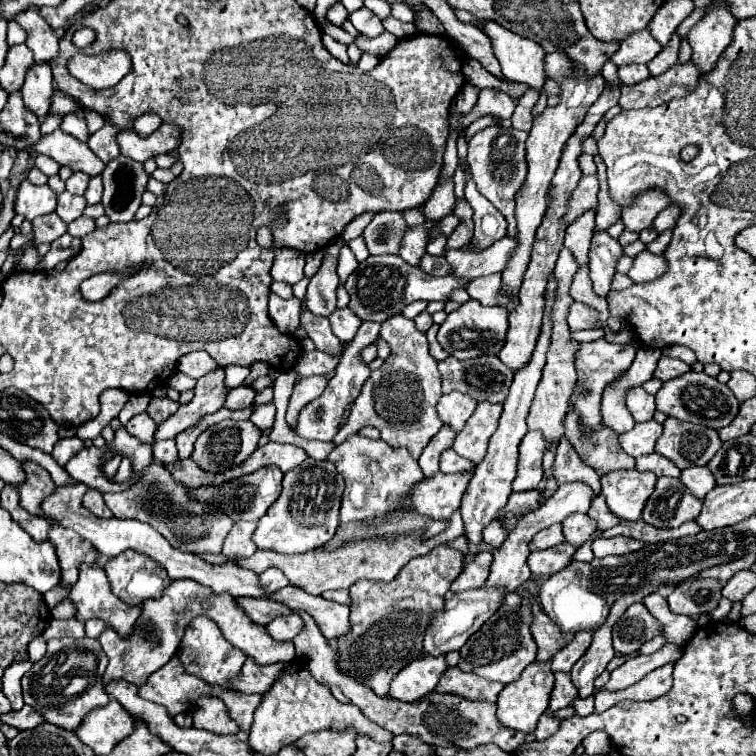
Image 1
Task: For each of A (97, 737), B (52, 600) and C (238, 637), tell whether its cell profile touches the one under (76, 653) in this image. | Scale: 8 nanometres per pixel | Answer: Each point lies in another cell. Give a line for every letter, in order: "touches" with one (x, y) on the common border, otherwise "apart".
A: touches (90, 711)
B: apart
C: touches (107, 659)

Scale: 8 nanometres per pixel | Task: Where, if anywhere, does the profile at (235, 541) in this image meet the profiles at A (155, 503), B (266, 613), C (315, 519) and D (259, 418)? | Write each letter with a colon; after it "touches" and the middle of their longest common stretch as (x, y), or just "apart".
A: touches (226, 537)
B: apart
C: touches (252, 535)
D: apart

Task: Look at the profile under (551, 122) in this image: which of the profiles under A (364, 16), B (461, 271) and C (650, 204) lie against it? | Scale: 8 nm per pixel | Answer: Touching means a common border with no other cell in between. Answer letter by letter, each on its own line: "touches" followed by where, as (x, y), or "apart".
A: apart
B: touches (509, 254)
C: apart

